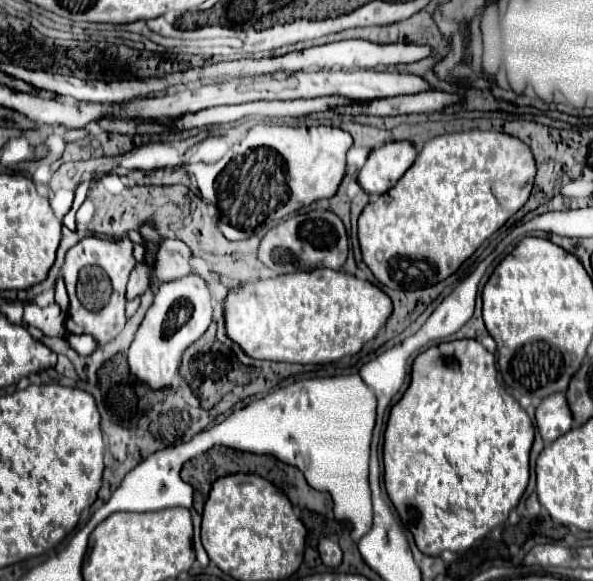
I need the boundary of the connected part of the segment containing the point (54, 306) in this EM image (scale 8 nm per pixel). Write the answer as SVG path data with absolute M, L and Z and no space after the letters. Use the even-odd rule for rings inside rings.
M30 303L24 309L24 323L38 327L46 337L66 337L64 319L66 319L66 315L58 307L58 303L50 303L44 309Z

